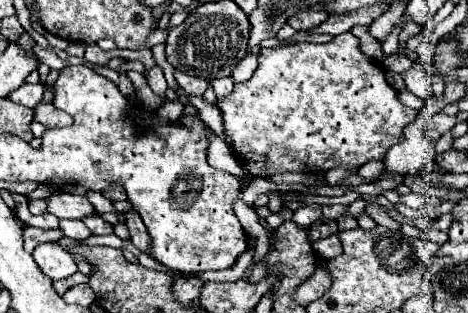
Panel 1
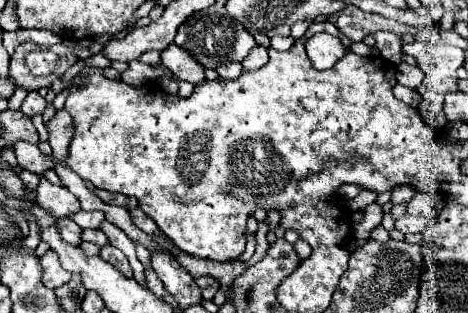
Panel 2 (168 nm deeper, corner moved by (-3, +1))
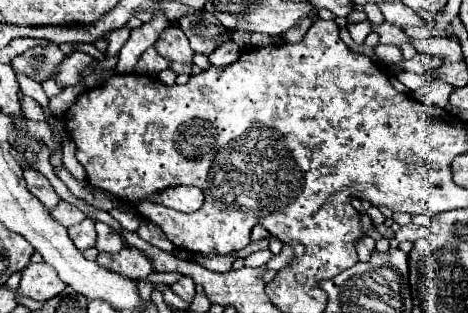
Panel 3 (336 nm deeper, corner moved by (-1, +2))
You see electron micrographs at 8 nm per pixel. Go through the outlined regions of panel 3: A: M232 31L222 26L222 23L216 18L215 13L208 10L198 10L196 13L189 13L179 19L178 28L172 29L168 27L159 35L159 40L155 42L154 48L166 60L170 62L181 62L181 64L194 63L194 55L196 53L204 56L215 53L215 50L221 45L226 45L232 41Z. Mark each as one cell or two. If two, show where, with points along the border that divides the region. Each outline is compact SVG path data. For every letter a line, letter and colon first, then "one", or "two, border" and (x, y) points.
A: two, border (178, 26), (188, 41), (190, 48), (195, 53)

